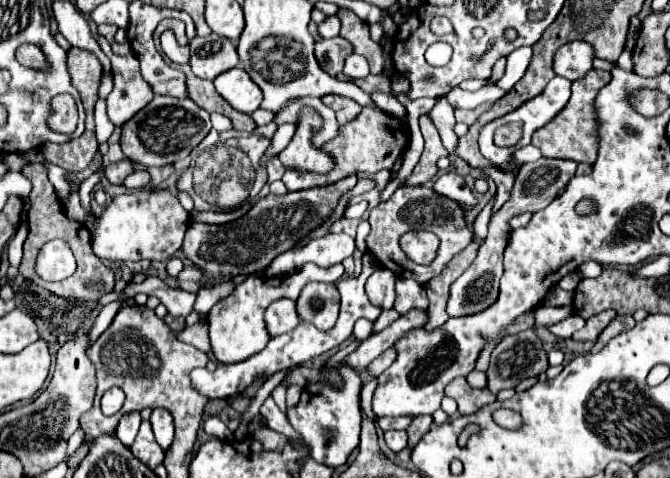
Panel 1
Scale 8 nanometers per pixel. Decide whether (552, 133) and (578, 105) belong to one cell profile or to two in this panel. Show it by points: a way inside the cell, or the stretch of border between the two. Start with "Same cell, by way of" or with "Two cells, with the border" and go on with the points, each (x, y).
Same cell, by way of (567, 125)

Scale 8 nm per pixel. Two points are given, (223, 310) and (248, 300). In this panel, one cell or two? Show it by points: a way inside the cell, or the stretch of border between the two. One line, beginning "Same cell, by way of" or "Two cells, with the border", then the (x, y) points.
Same cell, by way of (237, 314)

